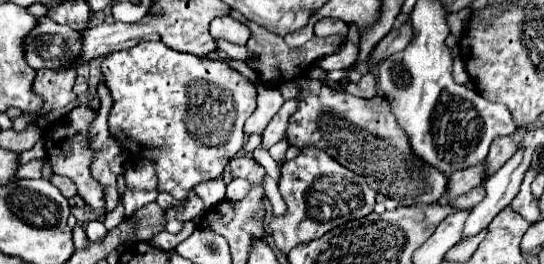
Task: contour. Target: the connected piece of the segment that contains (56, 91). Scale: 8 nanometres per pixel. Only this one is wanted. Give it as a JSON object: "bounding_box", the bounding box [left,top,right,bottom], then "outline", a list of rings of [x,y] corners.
{"bounding_box":[35,69,77,111],"outline":[[[71,69],[39,71],[35,77],[35,93],[45,99],[43,111],[55,111],[75,101],[77,95],[73,93],[73,85],[76,78],[77,73]]]}

